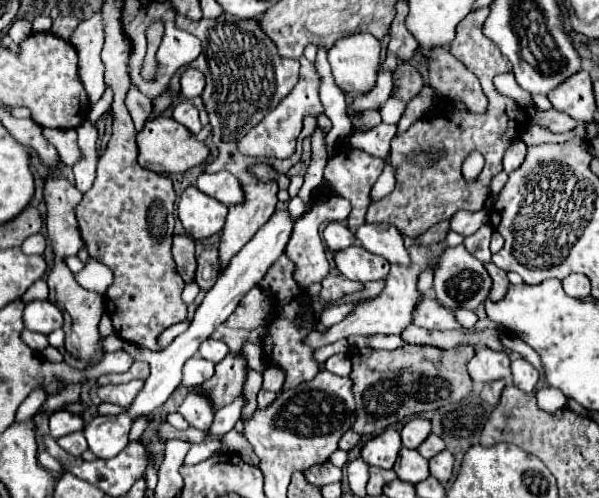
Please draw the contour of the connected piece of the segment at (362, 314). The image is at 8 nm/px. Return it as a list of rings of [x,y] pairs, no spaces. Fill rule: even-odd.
[[[442,241],[430,243],[430,245],[412,245],[412,247],[408,247],[408,255],[410,255],[412,265],[390,265],[390,273],[384,279],[386,285],[384,285],[384,289],[382,289],[380,295],[358,303],[352,313],[348,313],[340,323],[336,323],[334,327],[330,327],[326,333],[312,331],[306,337],[306,343],[310,347],[318,349],[322,345],[334,343],[334,341],[350,337],[350,335],[376,335],[376,333],[382,333],[382,335],[394,333],[394,335],[398,335],[398,333],[402,333],[408,325],[412,325],[412,313],[414,313],[416,305],[422,301],[422,293],[418,291],[418,277],[428,267],[432,271],[436,269],[438,259],[444,253],[444,249],[446,249],[446,243],[442,243]]]

